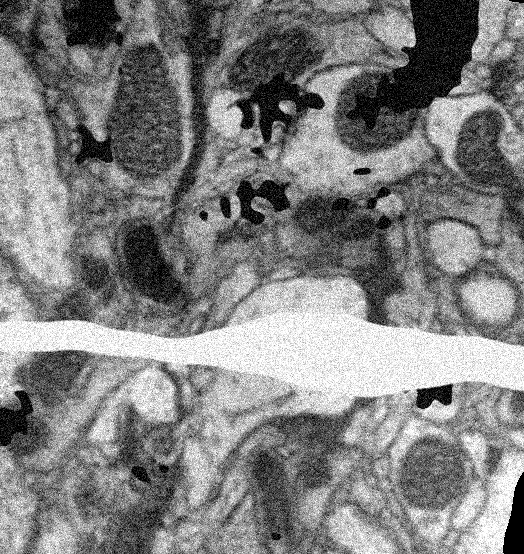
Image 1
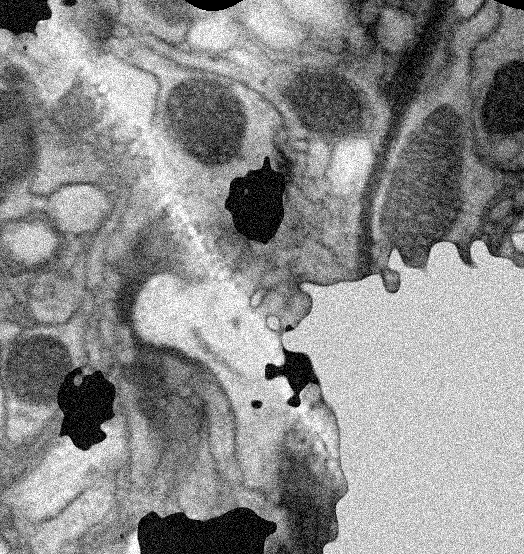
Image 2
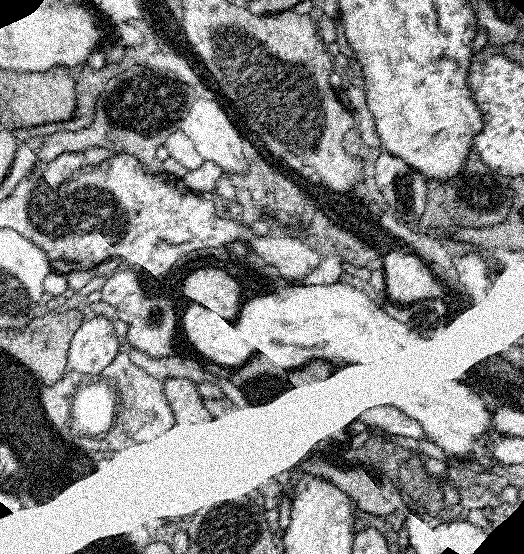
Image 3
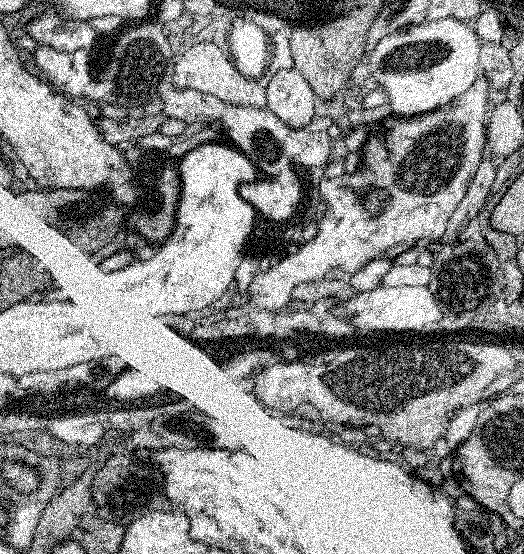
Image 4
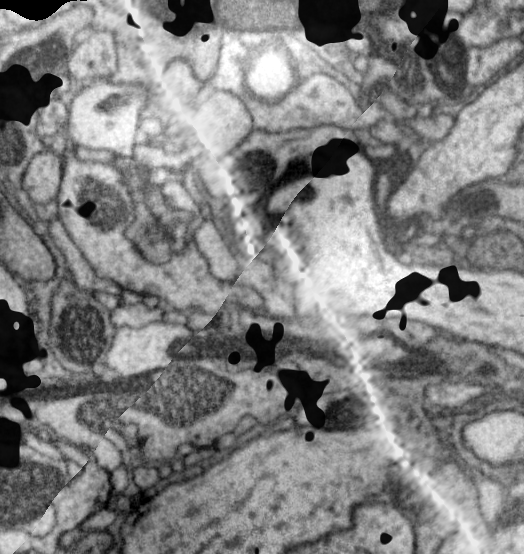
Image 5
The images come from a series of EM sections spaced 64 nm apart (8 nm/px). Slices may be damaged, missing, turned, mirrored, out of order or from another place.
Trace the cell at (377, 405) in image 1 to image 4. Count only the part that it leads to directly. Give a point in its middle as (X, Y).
(175, 127)

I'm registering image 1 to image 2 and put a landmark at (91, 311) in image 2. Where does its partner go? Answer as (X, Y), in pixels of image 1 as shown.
(398, 402)

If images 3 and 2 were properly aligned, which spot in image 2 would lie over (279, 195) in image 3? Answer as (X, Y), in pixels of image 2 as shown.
(338, 259)

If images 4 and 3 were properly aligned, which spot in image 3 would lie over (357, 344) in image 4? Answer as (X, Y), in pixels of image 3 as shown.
(268, 151)

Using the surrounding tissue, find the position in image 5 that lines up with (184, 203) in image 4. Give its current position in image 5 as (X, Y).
(368, 207)

